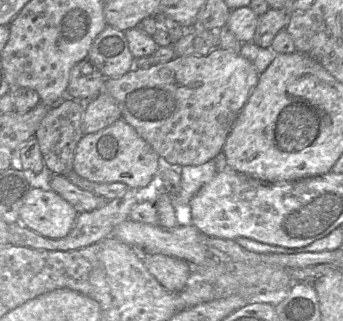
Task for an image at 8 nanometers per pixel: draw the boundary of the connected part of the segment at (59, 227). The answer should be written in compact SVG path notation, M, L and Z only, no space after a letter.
M38 181L37 184L25 197L19 210L19 222L46 238L65 237L79 213L59 194Z

